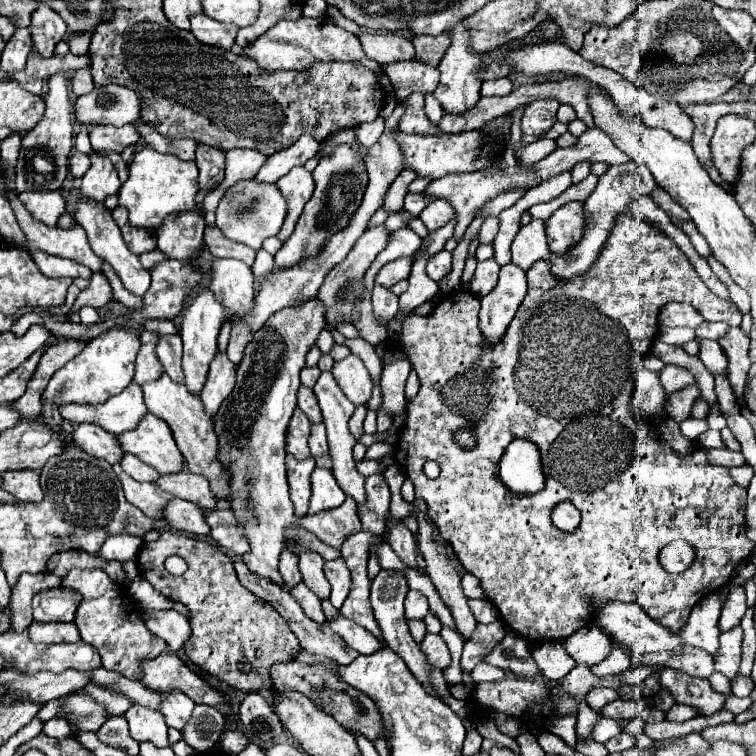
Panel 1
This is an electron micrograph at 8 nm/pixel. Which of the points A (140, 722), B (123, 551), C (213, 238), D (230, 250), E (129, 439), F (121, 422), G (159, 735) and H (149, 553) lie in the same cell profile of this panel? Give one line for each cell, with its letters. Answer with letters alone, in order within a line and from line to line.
A G
B
C D
E
F
H

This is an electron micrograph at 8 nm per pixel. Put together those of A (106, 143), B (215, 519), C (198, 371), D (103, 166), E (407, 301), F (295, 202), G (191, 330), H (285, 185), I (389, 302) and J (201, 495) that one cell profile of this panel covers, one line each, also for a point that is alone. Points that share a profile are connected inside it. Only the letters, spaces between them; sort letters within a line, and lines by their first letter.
A
B
C G
D
E
F H
I
J

